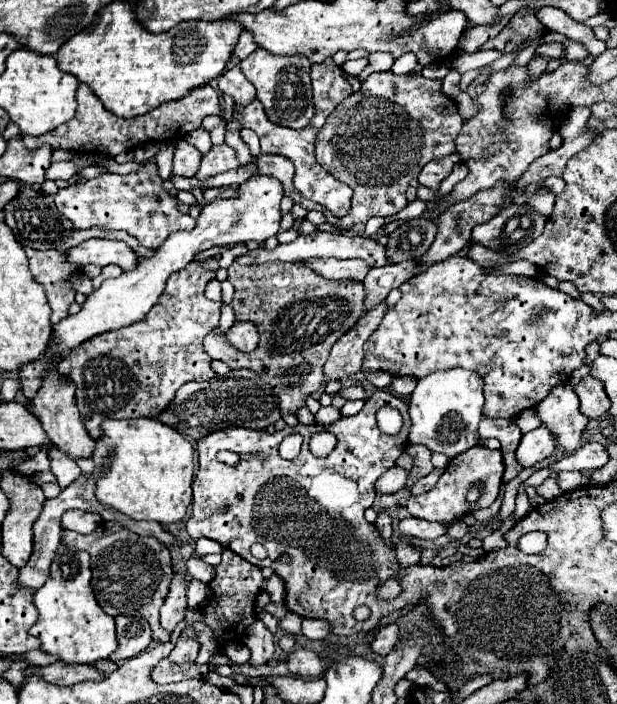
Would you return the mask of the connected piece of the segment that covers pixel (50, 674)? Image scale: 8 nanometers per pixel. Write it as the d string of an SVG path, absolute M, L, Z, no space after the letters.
M63 661L47 665L43 669L37 669L37 667L25 669L25 677L31 677L35 673L39 673L39 677L43 677L47 683L55 683L55 685L73 685L81 681L101 681L103 679L103 675L91 665L63 663Z

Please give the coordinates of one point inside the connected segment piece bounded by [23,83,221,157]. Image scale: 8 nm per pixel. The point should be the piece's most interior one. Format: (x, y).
(93, 128)

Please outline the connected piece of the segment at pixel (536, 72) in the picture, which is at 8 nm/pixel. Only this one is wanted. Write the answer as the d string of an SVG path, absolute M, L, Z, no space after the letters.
M537 55L537 57L533 57L533 59L531 59L531 63L527 65L527 67L529 67L527 71L529 71L529 75L531 75L529 79L533 81L535 77L539 77L539 75L545 71L545 67L547 67L547 63L549 63L549 61L551 61L549 57L539 57L539 55Z

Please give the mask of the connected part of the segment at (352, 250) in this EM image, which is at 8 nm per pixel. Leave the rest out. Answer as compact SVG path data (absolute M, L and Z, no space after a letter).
M311 233L311 235L299 235L295 241L287 245L277 245L275 249L265 249L257 247L247 251L245 255L235 257L239 265L259 265L259 263L273 263L273 261L305 261L311 257L335 257L335 259L353 259L361 257L365 259L371 267L383 267L387 257L385 257L385 247L375 243L373 239L367 237L353 237L353 235L341 235L341 233Z

